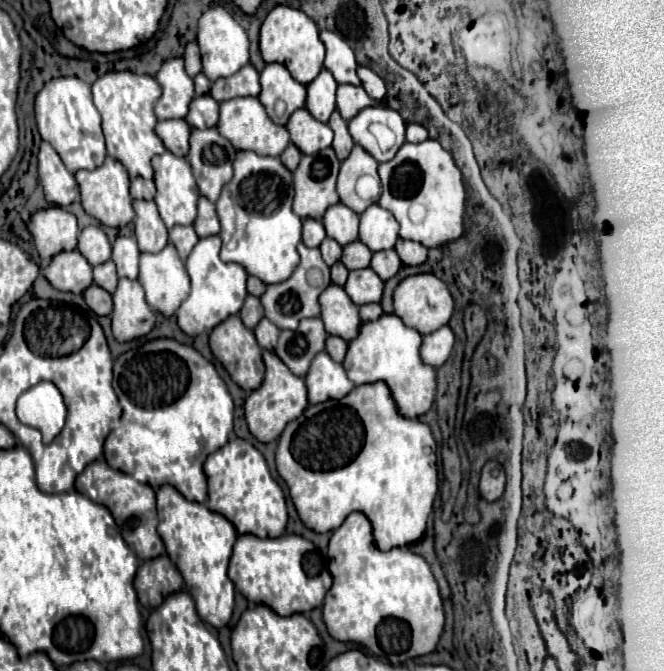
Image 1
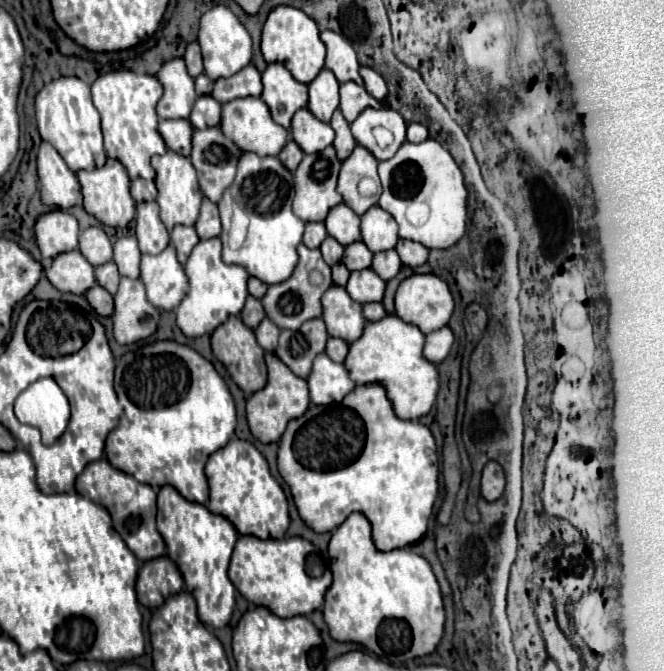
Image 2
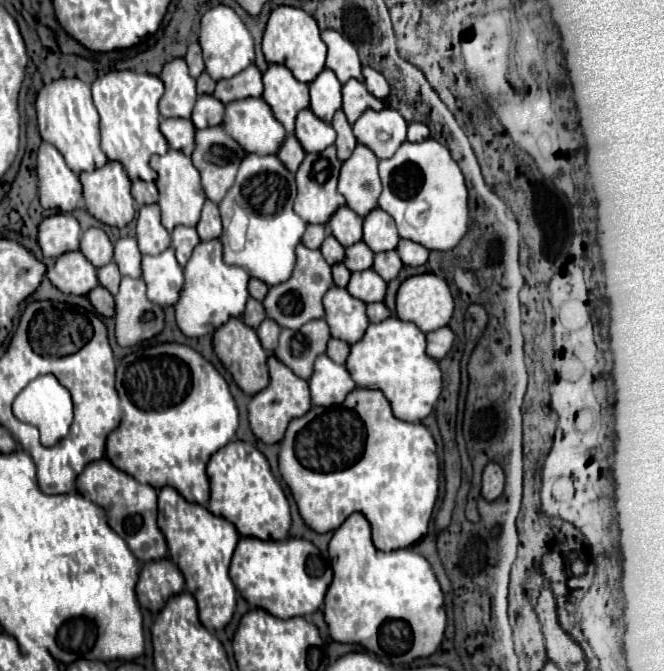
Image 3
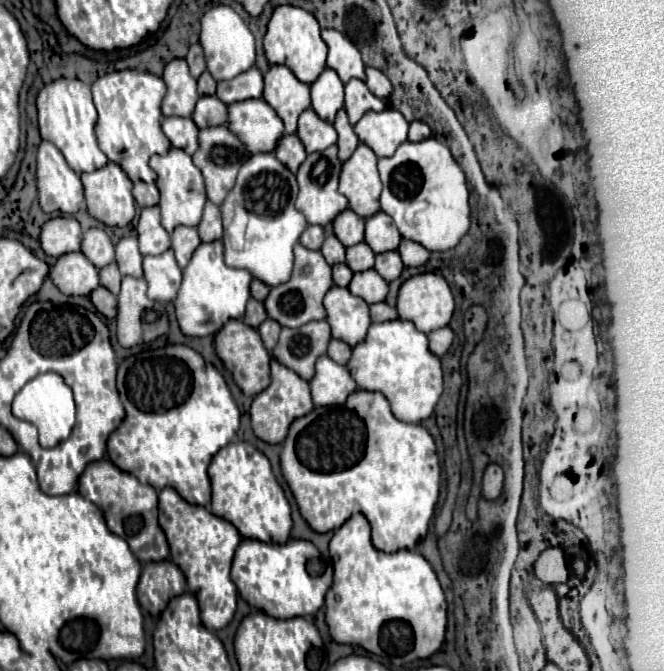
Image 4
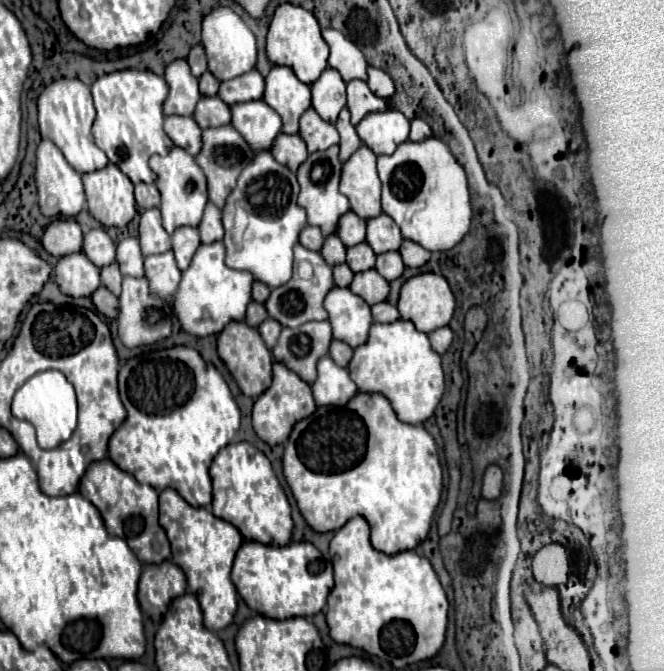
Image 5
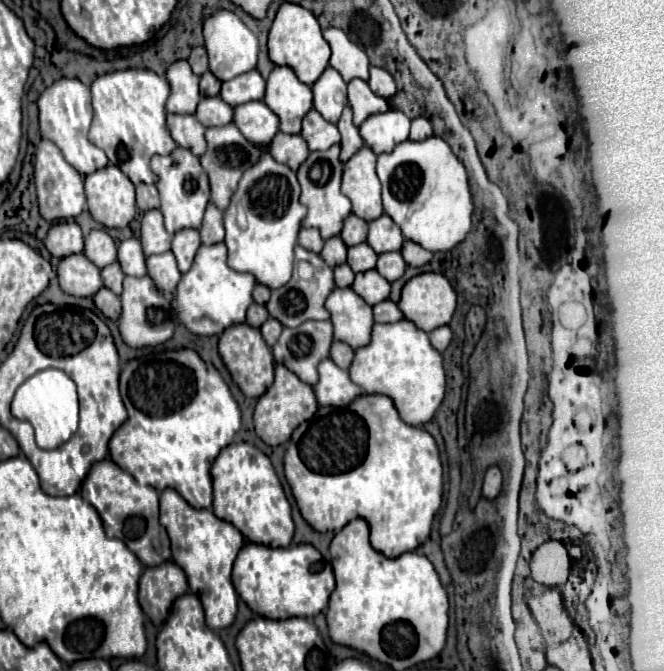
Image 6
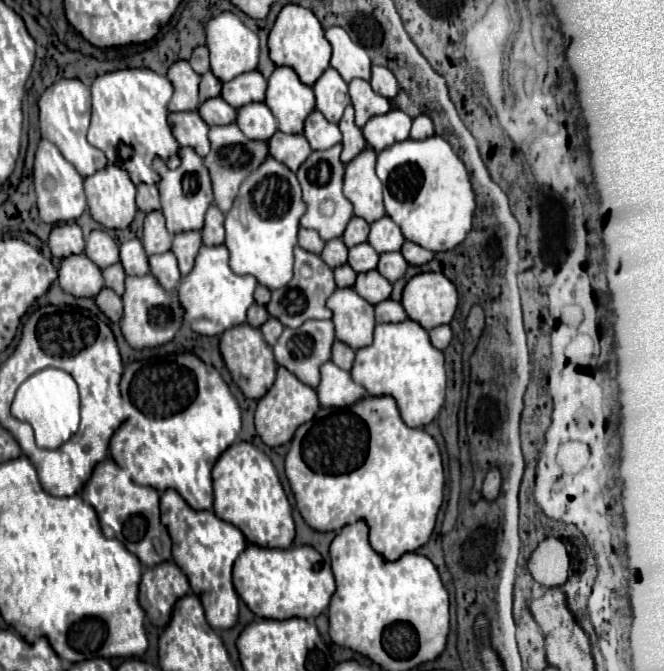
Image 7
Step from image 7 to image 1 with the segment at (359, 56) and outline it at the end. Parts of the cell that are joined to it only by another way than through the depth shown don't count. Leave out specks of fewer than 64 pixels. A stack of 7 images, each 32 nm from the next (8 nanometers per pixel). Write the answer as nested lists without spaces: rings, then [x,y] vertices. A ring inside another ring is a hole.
[[[330,30],[320,32],[320,40],[326,46],[326,60],[324,60],[324,68],[330,70],[336,78],[338,84],[354,84],[360,86],[360,78],[356,74],[358,70],[358,62],[356,56],[352,52],[352,48],[346,44],[346,40]]]

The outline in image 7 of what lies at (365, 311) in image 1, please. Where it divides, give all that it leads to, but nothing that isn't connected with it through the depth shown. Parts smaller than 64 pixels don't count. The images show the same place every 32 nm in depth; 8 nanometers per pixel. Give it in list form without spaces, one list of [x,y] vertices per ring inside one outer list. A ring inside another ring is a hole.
[[[384,300],[384,302],[376,304],[376,320],[378,322],[404,322],[404,320],[408,320],[408,314],[404,312],[400,302]]]

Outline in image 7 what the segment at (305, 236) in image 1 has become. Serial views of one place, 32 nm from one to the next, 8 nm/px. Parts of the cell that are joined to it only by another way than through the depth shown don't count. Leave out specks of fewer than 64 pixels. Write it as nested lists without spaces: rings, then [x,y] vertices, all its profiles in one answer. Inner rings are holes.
[[[300,228],[300,234],[298,234],[298,246],[302,246],[304,250],[312,252],[312,254],[320,254],[324,250],[324,240],[318,236],[316,230],[306,230],[306,228]]]

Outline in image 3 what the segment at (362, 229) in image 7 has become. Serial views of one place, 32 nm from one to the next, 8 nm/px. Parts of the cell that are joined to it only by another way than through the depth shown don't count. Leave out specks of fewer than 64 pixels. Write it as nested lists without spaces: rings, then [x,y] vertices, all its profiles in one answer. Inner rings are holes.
[[[344,206],[334,212],[328,226],[330,226],[334,238],[340,240],[340,244],[352,246],[362,240],[362,222],[364,220],[356,212],[352,212],[348,206]]]

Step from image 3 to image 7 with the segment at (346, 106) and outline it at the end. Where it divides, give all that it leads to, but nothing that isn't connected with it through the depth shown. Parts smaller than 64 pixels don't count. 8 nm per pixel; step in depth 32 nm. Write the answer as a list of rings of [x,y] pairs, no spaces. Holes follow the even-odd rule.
[[[354,78],[350,82],[350,98],[356,108],[356,126],[364,126],[372,116],[386,114],[390,110],[390,100],[372,90],[370,82]]]

